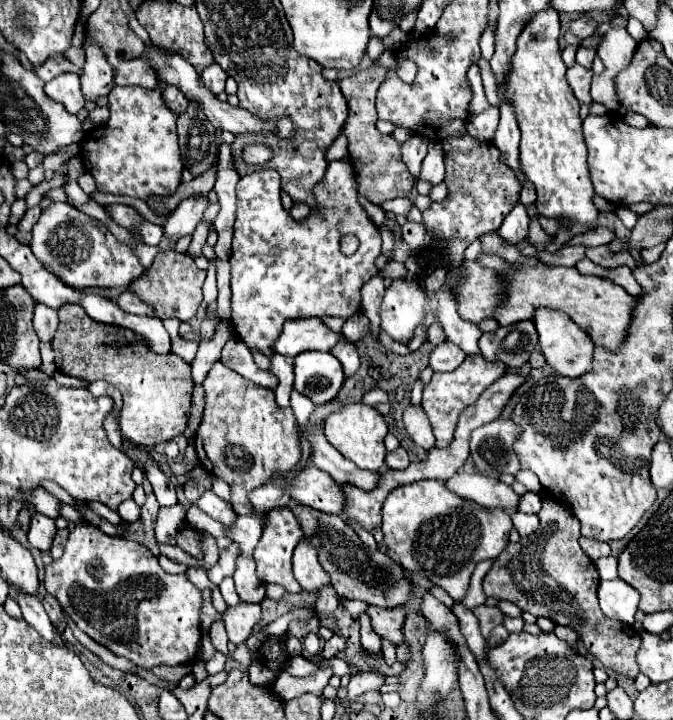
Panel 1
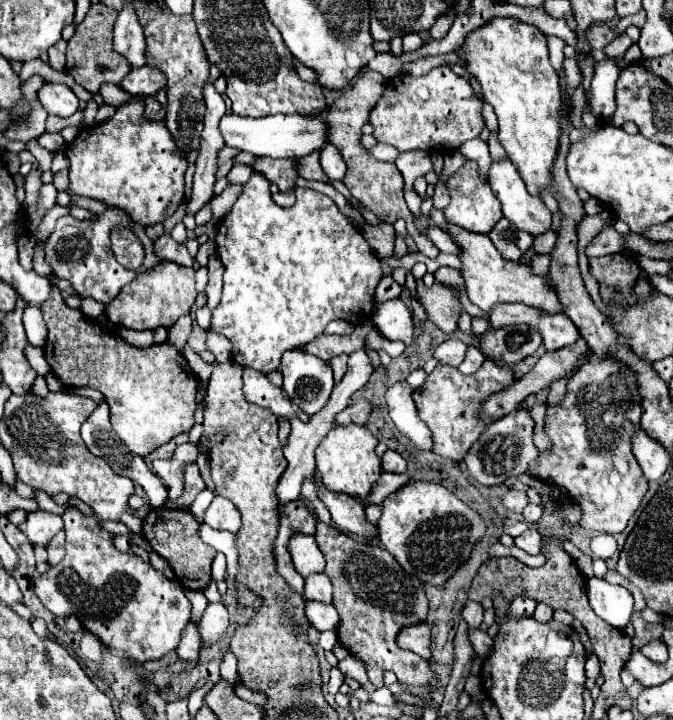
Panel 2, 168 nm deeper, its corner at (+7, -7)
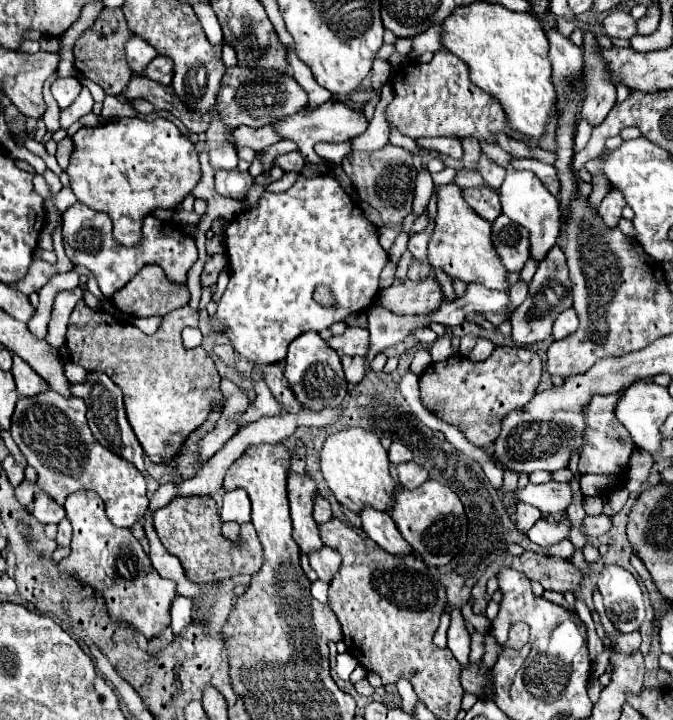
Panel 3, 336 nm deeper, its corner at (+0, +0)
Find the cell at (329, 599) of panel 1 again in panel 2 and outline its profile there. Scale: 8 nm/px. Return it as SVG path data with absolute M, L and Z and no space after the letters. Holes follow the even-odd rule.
M323 572L309 576L305 580L303 598L315 600L315 602L321 602L321 604L331 604L331 582L329 582L329 578Z

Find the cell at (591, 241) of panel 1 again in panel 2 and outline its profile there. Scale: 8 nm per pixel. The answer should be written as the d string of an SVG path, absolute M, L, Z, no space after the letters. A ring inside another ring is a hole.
M534 255L532 257L531 268L534 274L546 275L549 271L551 256L548 255Z

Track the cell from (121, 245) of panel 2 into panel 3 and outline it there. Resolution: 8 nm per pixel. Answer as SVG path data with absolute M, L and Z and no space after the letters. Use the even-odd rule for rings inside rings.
M112 119L96 129L82 127L72 141L74 151L66 169L72 191L80 203L110 215L116 241L122 245L140 243L144 215L156 207L176 209L202 177L196 147L168 119Z

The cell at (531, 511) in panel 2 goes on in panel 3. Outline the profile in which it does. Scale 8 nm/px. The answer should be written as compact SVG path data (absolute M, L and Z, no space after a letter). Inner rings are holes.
M518 503L518 507L516 507L516 523L514 525L516 525L518 531L526 533L540 517L542 517L542 513L536 507L532 507L528 503Z

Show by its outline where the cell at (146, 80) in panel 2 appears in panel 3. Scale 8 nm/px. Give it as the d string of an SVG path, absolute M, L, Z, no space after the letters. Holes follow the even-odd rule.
M158 55L156 59L152 59L152 63L148 65L146 73L144 73L148 79L156 81L156 83L162 83L162 85L170 85L172 83L172 59L168 57L162 57Z

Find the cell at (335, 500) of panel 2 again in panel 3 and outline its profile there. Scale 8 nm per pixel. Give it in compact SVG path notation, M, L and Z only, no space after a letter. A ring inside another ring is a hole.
M364 509L360 513L362 517L362 529L364 533L376 541L384 551L392 553L392 555L412 555L412 547L404 541L404 537L400 535L396 523L392 521L392 517L388 513L378 513L374 509Z

